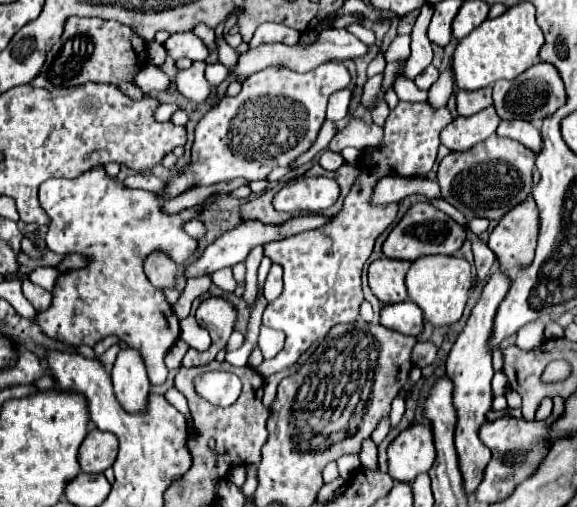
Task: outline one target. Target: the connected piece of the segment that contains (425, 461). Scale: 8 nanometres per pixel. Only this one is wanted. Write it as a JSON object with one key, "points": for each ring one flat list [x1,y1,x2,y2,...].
{"points":[[414,424,404,432,400,432,396,440,388,446,388,474,398,482,412,482,418,474,430,470,434,458,436,458,436,446,430,424]]}

